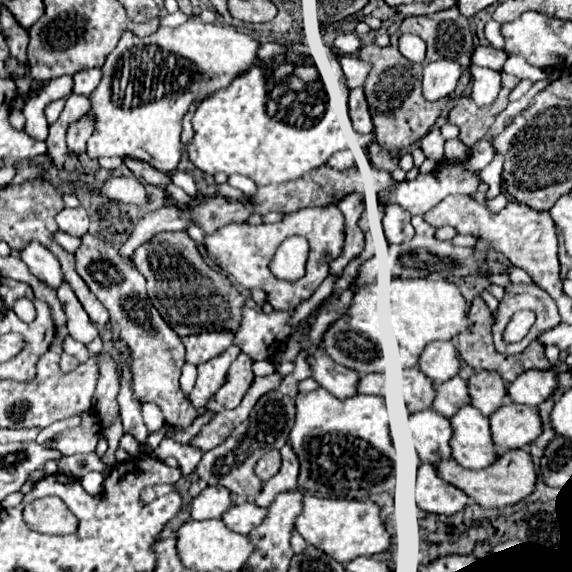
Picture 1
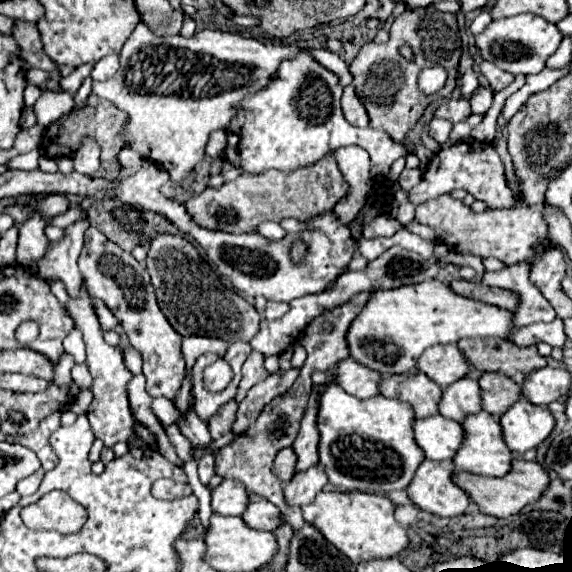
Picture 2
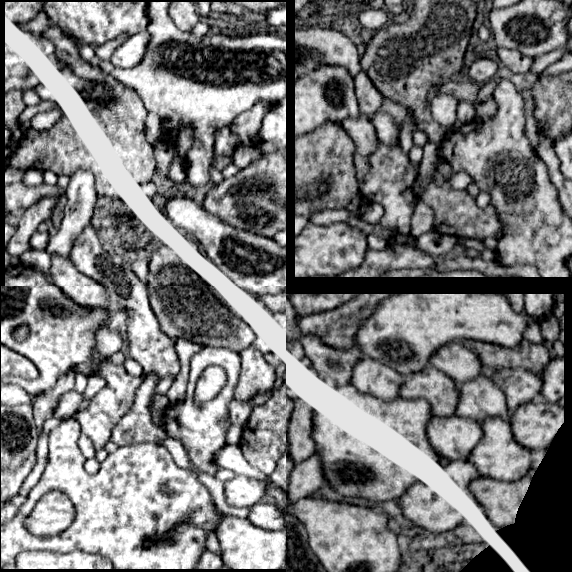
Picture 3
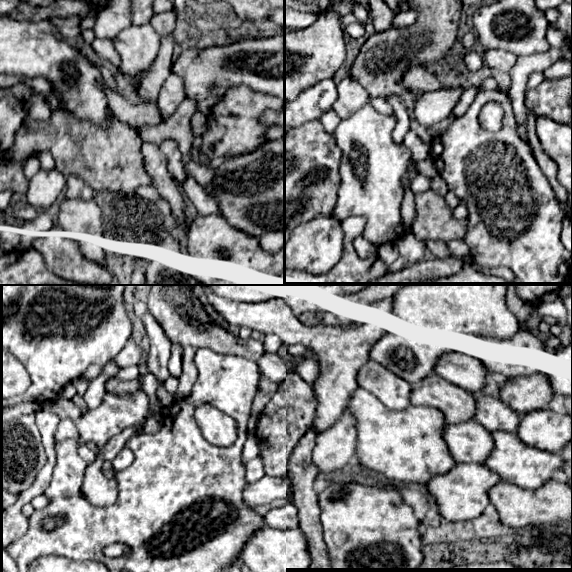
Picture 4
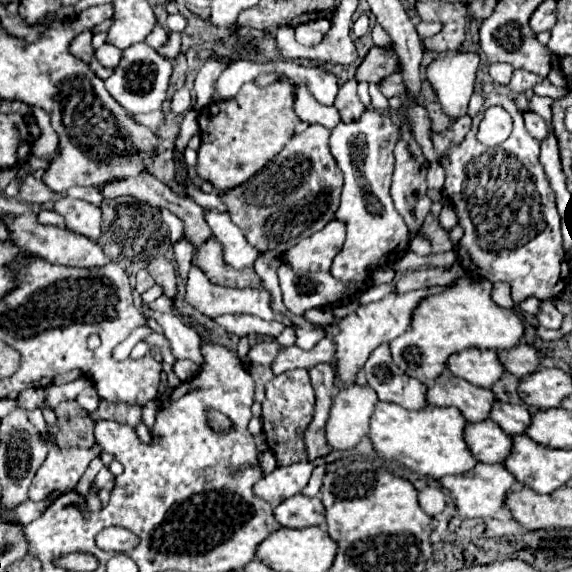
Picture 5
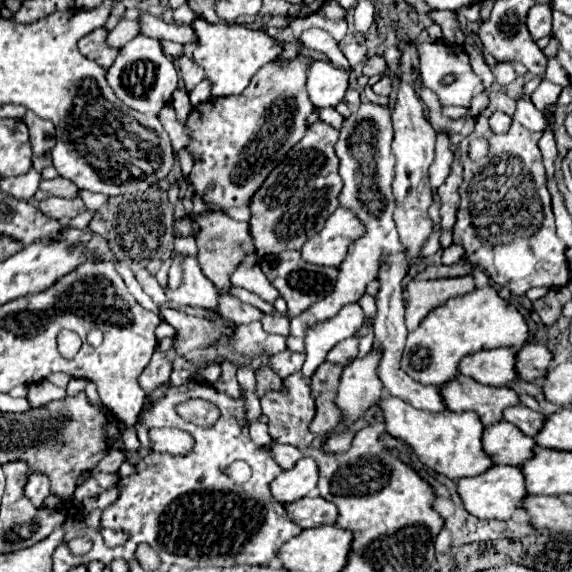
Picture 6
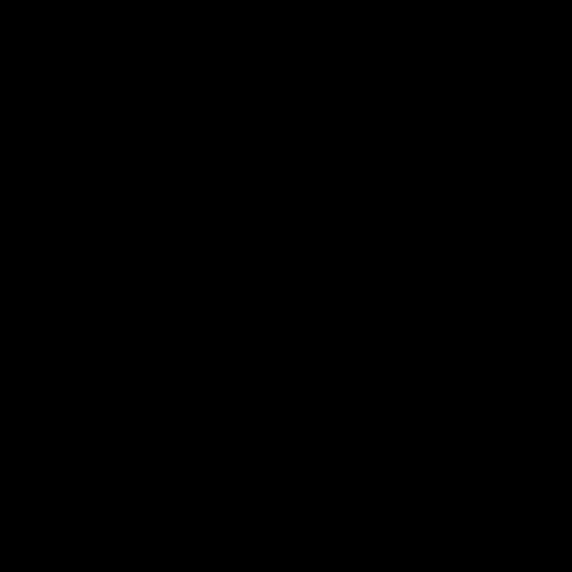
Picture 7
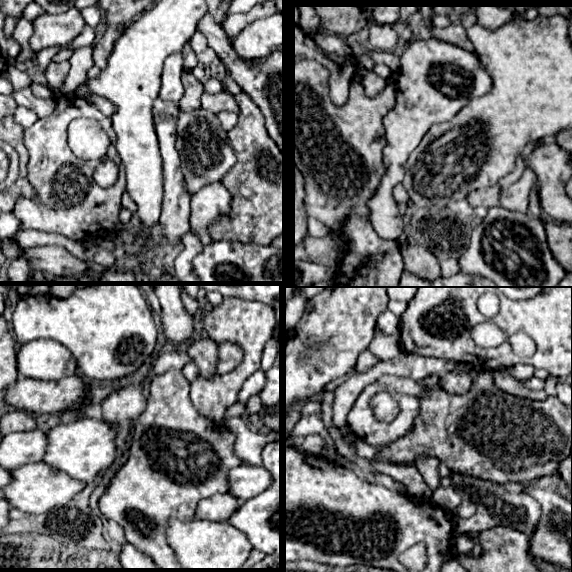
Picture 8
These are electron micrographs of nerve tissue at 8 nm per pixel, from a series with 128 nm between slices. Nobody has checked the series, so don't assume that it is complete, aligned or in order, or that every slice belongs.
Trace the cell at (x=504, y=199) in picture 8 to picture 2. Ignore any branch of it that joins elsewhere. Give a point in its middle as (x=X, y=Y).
(x=109, y=273)

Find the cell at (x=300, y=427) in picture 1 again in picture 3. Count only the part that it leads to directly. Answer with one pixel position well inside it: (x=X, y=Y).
(x=369, y=460)

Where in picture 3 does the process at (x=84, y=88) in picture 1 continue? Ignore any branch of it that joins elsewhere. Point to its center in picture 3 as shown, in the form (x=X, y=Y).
(x=127, y=56)

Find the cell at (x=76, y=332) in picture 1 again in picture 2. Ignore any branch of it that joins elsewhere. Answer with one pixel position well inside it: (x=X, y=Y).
(x=61, y=262)

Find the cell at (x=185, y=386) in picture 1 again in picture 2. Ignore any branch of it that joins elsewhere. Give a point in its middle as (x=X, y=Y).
(x=189, y=425)

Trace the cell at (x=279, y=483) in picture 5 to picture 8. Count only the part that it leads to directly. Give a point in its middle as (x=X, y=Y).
(x=247, y=481)

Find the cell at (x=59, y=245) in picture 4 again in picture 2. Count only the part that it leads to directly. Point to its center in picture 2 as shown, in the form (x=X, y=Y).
(x=112, y=421)

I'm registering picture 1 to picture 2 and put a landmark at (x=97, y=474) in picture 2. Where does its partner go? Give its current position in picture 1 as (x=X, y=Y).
(x=94, y=475)

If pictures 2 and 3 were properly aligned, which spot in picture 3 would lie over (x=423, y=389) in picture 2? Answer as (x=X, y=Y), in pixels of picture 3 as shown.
(x=425, y=386)

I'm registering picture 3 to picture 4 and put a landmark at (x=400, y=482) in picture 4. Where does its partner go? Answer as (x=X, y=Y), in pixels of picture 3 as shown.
(x=387, y=493)

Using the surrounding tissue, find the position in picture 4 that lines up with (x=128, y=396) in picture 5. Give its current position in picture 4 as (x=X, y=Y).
(x=128, y=405)

